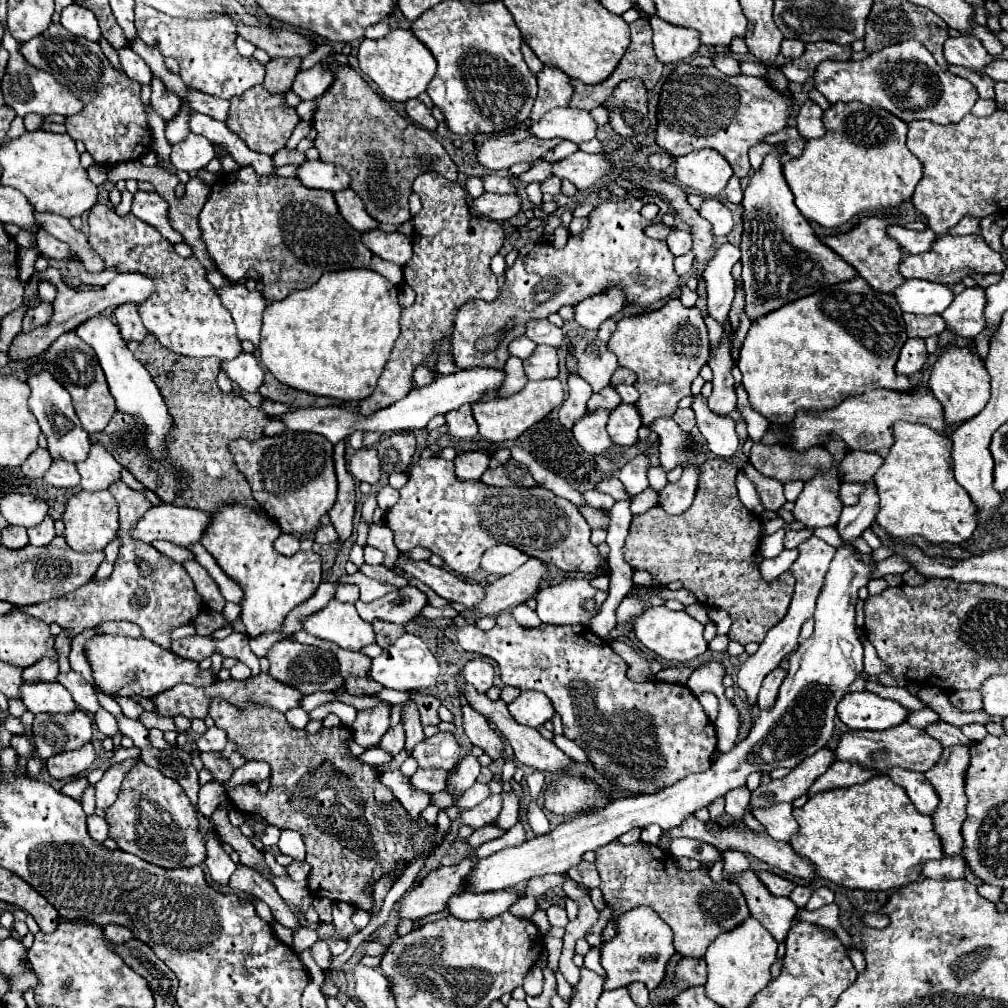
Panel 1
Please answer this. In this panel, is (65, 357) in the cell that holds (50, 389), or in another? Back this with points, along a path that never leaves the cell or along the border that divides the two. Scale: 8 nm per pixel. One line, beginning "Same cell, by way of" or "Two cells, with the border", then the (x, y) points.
Two cells, with the border (41, 369), (47, 370), (52, 374), (69, 392), (76, 416), (80, 419), (84, 430), (87, 430), (89, 434)

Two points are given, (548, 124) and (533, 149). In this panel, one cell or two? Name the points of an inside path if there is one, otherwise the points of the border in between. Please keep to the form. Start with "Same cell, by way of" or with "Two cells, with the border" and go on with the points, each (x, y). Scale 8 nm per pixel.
Two cells, with the border (528, 129), (529, 135), (535, 136), (535, 139), (560, 139), (561, 141)

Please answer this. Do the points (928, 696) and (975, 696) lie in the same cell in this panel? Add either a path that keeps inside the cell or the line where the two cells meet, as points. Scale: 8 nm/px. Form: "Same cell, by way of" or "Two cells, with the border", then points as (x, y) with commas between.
Two cells, with the border (948, 692), (951, 703), (957, 709), (960, 709), (962, 712), (970, 713), (977, 712), (983, 709)

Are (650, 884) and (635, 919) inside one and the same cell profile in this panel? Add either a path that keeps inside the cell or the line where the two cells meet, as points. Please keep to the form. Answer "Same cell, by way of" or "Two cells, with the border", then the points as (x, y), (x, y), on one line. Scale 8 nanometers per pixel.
Two cells, with the border (603, 943), (608, 943), (616, 937), (617, 919), (621, 915), (637, 907), (648, 907), (655, 910), (656, 914), (672, 929), (675, 952)

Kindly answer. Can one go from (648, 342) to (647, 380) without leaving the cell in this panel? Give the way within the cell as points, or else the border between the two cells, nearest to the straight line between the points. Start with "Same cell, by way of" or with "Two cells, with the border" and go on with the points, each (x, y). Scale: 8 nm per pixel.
Same cell, by way of (651, 359)

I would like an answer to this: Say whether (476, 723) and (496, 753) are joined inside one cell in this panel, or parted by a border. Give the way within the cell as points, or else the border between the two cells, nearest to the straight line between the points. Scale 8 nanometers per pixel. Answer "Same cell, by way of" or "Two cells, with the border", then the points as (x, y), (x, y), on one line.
Same cell, by way of (491, 738)

